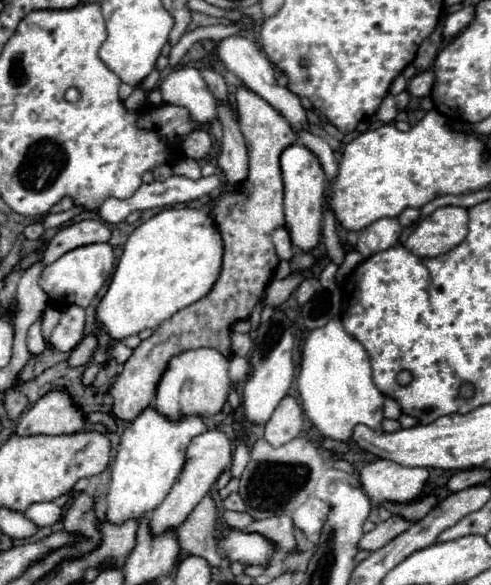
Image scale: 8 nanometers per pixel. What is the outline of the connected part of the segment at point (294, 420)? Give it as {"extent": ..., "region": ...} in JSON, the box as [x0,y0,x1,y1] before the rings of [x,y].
{"extent":[264,396,304,446],"region":[[[286,396],[274,410],[272,418],[268,420],[264,438],[272,446],[282,446],[302,432],[302,422],[304,422],[304,412],[298,400],[294,396]]]}

